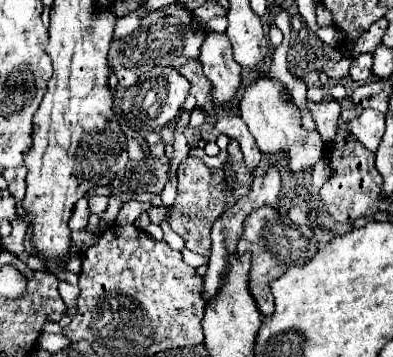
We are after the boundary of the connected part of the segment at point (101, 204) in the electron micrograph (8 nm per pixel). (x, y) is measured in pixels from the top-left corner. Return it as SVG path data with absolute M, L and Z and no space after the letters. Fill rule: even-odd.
M92 196L92 198L88 198L88 206L90 206L92 214L102 214L108 206L108 198L106 196Z

